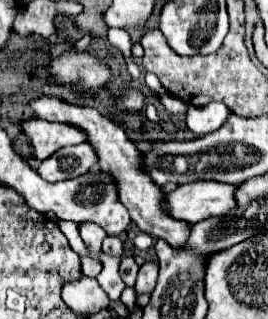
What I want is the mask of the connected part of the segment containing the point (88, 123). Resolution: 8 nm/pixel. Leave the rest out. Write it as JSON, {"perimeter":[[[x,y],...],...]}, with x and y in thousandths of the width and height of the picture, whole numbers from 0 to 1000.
{"perimeter":[[[160,298],[160,304],[116,310],[101,329],[131,354],[131,367],[153,367],[153,373],[175,373],[175,379],[265,386],[265,392],[310,404],[325,417],[325,442],[347,455],[347,467],[369,486],[377,536],[399,542],[407,555],[422,555],[422,567],[437,580],[444,630],[481,655],[481,674],[504,693],[504,705],[563,743],[601,743],[601,749],[631,755],[631,768],[646,768],[653,781],[675,781],[675,768],[690,768],[690,755],[705,749],[705,712],[713,705],[690,699],[690,693],[646,693],[646,680],[631,680],[616,668],[616,655],[601,655],[608,592],[593,580],[578,580],[563,549],[534,530],[534,480],[511,467],[504,442],[489,442],[474,429],[474,417],[459,411],[451,392],[384,367],[354,335],[272,329],[272,323],[250,323],[220,304]]]}

